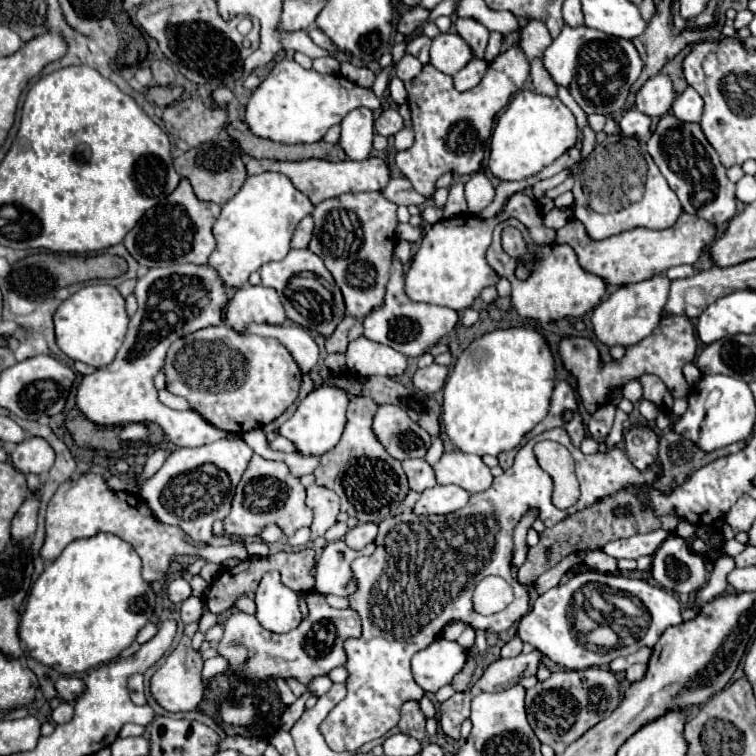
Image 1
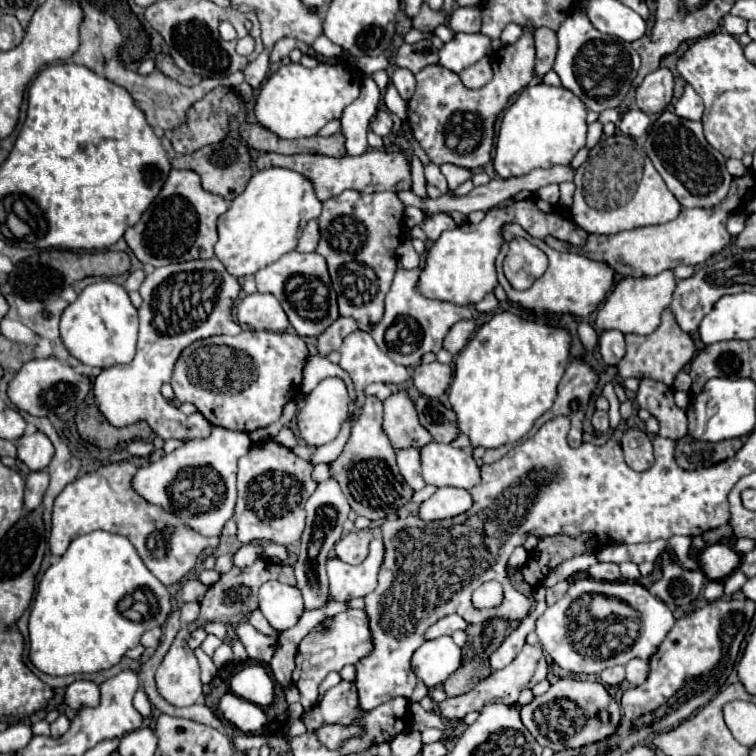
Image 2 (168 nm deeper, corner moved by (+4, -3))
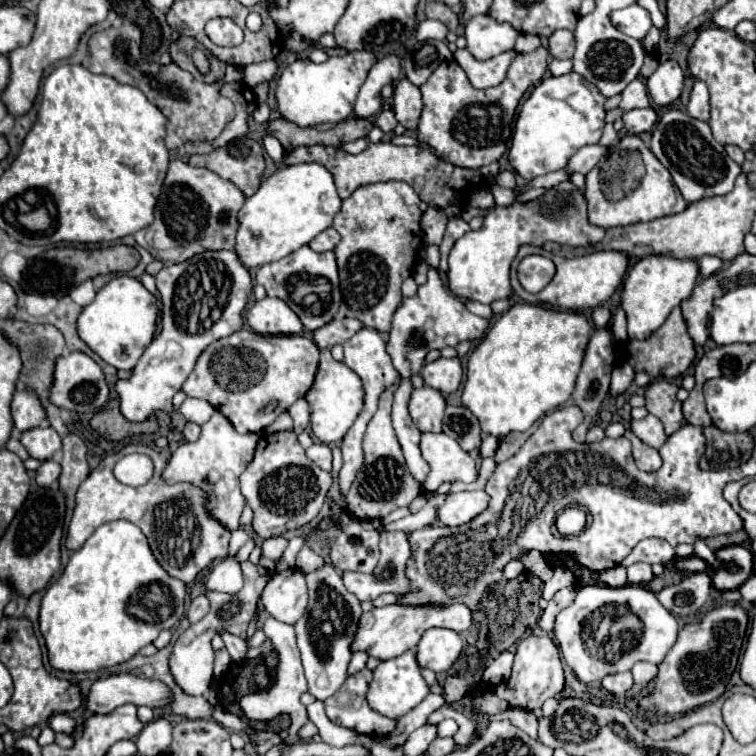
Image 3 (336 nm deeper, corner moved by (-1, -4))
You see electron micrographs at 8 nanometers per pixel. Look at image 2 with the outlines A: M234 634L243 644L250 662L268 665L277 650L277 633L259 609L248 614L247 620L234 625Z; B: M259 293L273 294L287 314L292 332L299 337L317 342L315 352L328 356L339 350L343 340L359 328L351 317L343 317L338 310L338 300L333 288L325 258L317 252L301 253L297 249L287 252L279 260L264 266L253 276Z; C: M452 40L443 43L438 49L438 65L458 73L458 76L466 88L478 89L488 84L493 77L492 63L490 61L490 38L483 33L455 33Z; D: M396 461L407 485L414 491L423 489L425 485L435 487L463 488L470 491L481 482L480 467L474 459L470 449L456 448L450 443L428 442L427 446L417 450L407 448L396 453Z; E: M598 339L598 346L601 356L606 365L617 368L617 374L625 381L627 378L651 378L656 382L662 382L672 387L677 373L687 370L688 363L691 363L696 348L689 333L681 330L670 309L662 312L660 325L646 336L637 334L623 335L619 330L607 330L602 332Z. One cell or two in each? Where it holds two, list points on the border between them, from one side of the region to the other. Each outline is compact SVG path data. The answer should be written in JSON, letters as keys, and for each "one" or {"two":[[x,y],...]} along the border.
{"A":{"two":[[247,619],[260,632],[276,638]]},"B":{"two":[[339,314],[327,327],[314,339]]},"C":{"two":[[489,57],[481,57],[457,72]]},"D":{"two":[[420,450],[421,474],[426,484]]},"E":{"two":[[625,335],[625,350],[616,366]]}}

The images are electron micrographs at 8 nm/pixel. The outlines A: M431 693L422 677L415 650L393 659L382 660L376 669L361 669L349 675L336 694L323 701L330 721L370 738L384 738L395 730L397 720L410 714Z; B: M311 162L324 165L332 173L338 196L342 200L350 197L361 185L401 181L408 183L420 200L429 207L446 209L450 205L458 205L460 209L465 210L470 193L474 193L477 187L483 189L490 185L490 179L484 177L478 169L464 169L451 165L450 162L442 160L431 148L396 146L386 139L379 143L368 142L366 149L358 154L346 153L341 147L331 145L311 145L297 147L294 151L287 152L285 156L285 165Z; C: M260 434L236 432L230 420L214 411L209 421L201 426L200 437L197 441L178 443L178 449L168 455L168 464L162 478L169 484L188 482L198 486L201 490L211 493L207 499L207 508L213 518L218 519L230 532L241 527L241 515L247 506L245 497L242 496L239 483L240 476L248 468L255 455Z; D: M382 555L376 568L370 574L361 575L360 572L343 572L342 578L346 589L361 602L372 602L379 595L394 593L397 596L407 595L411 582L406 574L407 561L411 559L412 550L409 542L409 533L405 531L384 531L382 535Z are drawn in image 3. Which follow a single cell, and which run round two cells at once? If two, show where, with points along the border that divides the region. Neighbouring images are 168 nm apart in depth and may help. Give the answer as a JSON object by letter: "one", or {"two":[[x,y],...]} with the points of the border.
{"A":{"two":[[373,670],[371,681],[368,684],[366,702],[374,710],[396,720]]},"B":"one","C":"one","D":"one"}

